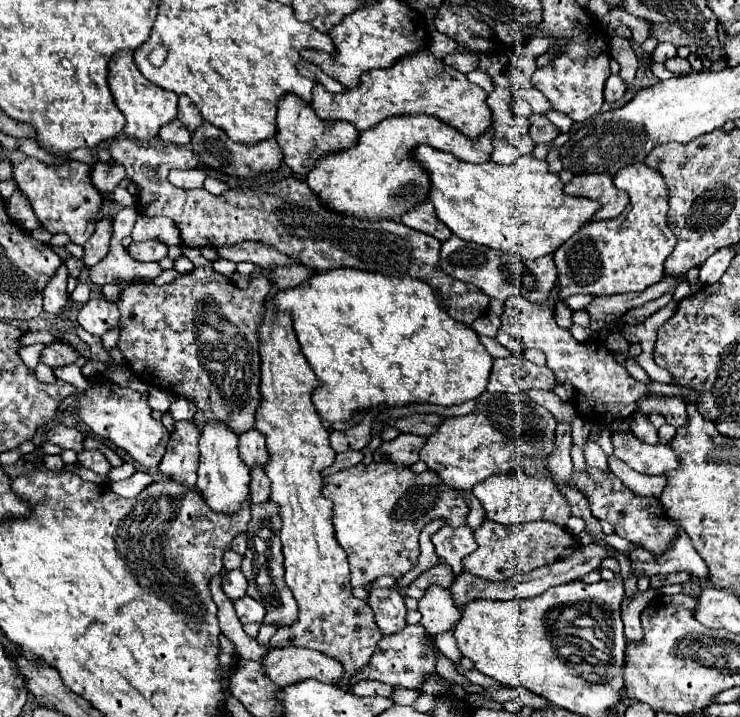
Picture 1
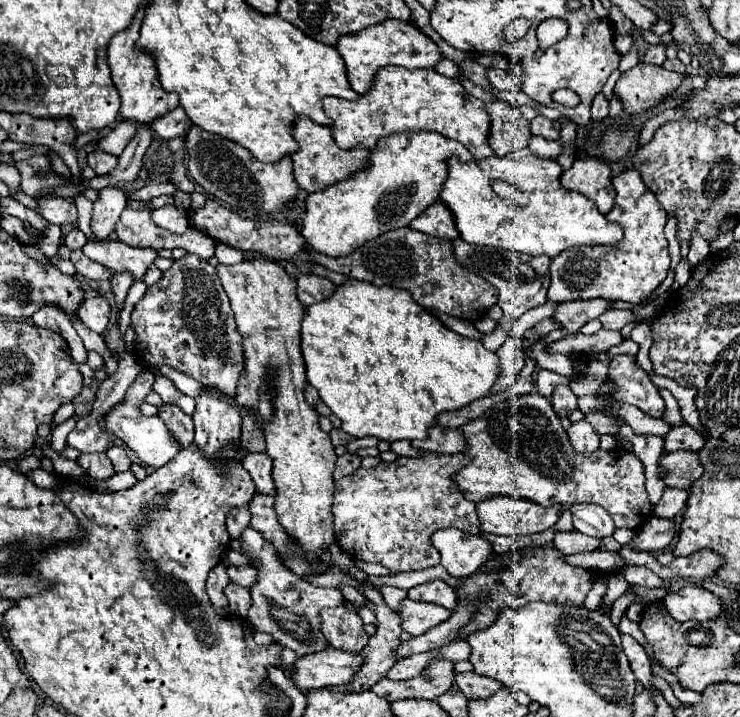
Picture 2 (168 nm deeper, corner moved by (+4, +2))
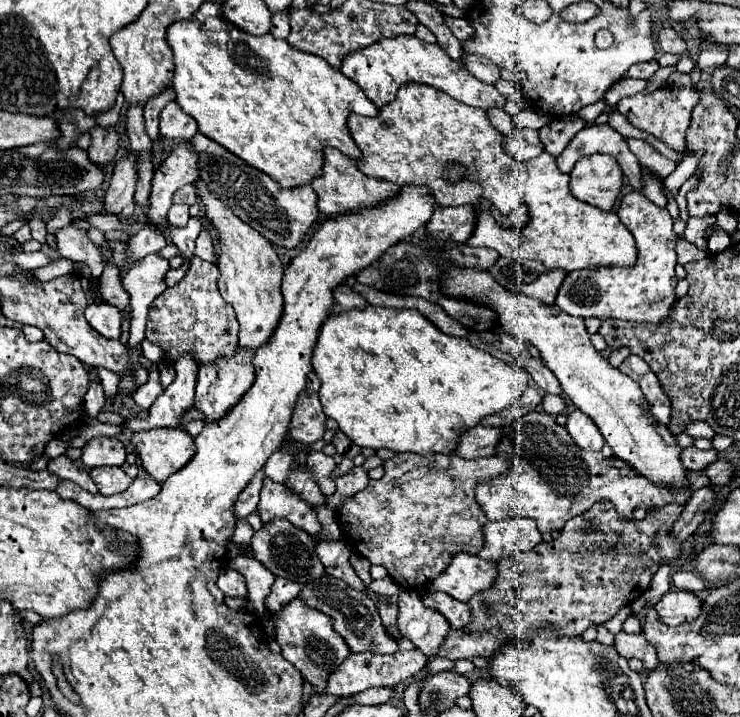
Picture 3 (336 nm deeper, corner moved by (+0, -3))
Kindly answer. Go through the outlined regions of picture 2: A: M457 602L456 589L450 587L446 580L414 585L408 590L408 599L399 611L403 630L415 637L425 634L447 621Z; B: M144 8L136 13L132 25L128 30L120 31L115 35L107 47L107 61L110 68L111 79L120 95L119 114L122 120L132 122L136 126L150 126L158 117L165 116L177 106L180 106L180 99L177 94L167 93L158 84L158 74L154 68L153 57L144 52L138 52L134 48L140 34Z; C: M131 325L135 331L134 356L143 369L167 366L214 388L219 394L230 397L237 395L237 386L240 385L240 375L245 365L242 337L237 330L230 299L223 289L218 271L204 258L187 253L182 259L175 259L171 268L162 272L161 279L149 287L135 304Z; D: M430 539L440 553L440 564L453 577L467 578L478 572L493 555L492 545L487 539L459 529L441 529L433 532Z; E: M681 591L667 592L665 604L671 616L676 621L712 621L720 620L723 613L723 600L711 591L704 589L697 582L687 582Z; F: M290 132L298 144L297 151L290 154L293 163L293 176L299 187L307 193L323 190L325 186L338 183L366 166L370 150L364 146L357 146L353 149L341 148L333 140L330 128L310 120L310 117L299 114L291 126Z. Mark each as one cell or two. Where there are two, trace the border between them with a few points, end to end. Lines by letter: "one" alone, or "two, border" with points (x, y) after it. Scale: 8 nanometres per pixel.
A: two, border (408, 598), (434, 602), (452, 611)
B: one
C: one
D: one
E: one
F: one

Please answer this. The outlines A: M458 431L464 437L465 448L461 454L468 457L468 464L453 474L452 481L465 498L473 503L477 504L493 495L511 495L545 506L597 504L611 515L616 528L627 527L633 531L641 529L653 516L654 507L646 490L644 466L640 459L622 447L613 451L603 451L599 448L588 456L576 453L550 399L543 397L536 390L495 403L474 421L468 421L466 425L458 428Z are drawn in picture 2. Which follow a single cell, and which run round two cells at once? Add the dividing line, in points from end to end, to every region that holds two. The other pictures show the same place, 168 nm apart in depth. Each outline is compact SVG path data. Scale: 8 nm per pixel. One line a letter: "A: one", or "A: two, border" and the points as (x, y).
A: one

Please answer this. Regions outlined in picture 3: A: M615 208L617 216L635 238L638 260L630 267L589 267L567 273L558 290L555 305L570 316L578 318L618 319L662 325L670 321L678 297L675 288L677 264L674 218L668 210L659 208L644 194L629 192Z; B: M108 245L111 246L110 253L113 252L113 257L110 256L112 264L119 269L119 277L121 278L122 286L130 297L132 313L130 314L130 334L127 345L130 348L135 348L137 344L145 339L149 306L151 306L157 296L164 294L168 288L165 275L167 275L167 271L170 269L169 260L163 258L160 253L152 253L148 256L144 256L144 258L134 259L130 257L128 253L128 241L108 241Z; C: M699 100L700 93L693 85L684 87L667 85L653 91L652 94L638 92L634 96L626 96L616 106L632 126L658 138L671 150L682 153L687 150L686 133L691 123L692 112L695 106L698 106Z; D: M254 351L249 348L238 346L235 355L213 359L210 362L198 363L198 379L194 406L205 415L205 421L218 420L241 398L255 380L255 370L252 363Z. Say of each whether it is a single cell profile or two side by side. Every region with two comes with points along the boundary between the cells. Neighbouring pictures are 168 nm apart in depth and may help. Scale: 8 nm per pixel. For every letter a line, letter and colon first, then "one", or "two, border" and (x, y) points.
A: one
B: one
C: one
D: one

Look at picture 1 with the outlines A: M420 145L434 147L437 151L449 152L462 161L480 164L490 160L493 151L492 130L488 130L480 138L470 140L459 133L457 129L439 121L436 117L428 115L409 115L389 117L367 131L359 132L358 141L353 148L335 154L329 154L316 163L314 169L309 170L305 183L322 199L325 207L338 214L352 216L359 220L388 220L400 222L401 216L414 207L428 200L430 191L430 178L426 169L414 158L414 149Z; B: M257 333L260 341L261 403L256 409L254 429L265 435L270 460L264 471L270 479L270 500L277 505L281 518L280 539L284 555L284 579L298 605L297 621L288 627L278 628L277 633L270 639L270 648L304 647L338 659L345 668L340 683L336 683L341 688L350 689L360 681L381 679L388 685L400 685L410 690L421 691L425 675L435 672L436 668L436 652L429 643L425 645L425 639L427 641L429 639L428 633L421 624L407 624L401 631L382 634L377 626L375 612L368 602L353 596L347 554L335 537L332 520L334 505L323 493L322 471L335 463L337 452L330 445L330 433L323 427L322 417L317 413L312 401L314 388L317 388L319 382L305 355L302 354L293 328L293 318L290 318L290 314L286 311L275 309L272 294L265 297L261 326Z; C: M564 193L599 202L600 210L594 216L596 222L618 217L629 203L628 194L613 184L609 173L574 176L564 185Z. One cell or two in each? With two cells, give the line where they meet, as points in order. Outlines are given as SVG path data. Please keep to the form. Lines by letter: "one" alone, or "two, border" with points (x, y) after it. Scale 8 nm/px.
A: one
B: two, border (382, 634), (375, 645), (368, 663), (344, 686)
C: one

